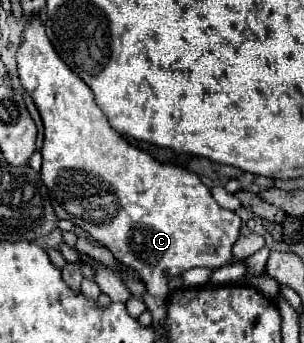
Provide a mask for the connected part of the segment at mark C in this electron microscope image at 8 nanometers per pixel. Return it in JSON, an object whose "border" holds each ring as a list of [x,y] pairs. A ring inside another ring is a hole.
{"border":[[[41,22],[25,26],[23,44],[17,52],[17,68],[23,88],[31,94],[43,118],[45,142],[41,148],[41,180],[49,192],[55,192],[51,194],[51,204],[61,220],[77,224],[93,236],[93,240],[109,248],[121,264],[135,268],[147,290],[155,296],[169,294],[167,282],[189,268],[219,268],[231,260],[231,248],[239,238],[241,218],[235,212],[221,208],[197,174],[179,166],[159,164],[147,152],[133,148],[121,134],[111,130],[107,116],[93,100],[91,88],[55,54]]]}

